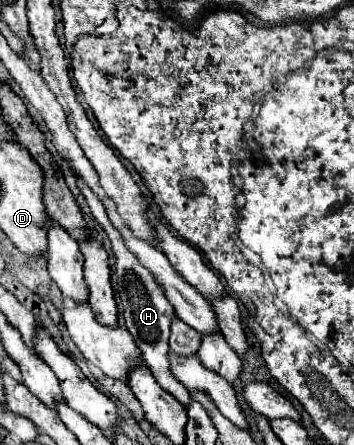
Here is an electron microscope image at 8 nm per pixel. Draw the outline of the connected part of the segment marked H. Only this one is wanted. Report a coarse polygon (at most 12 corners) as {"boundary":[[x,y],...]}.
{"boundary":[[77,185],[115,255],[125,327],[159,385],[185,407],[171,375],[173,307],[109,223],[103,203]]}

